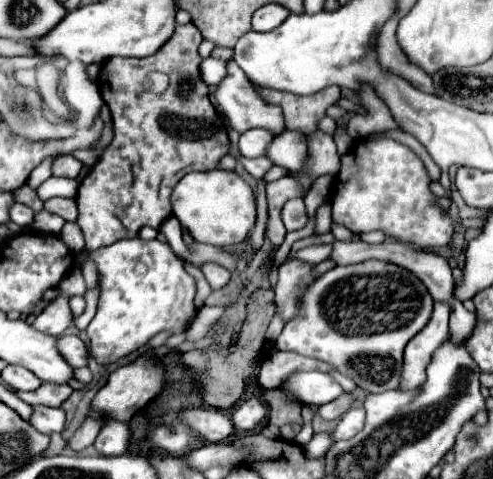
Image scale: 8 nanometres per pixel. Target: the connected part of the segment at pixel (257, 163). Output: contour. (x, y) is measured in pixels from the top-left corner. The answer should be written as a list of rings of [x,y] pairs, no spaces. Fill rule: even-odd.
[[[237,155],[237,161],[241,161],[243,169],[249,171],[255,179],[261,179],[265,175],[265,171],[273,165],[267,157],[255,157],[255,159],[247,159],[243,155]]]

